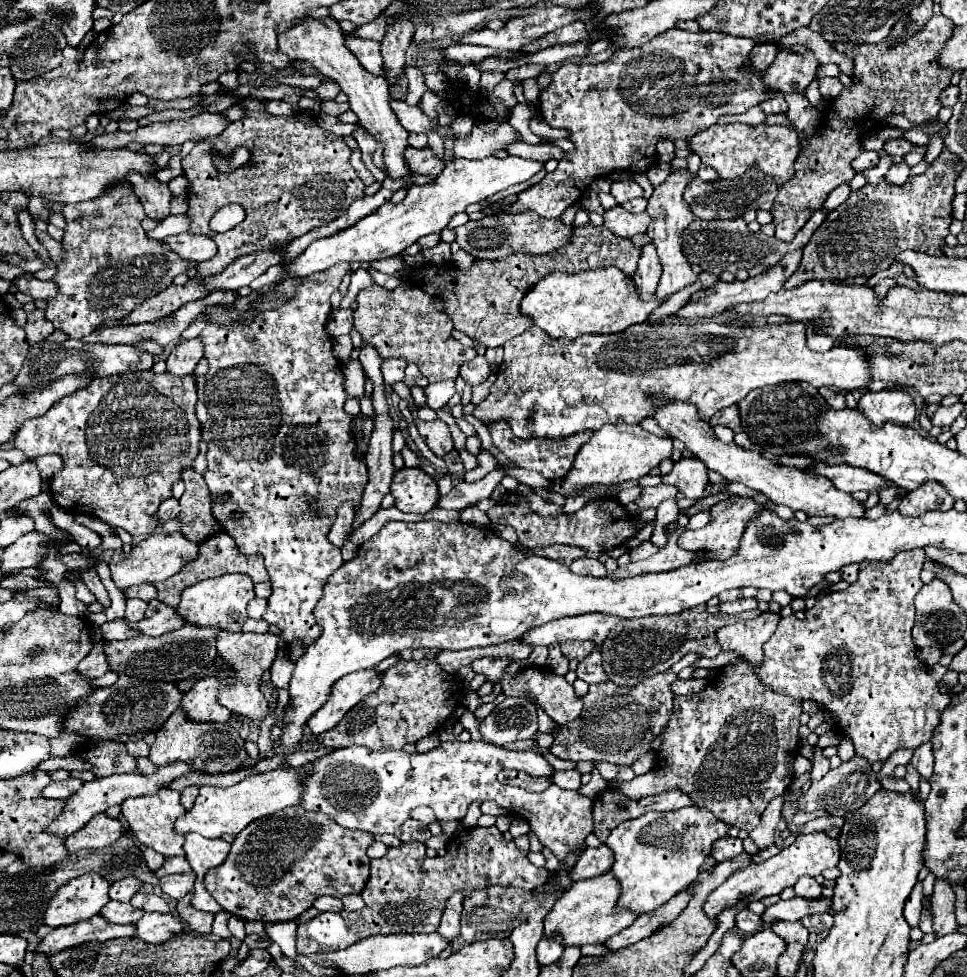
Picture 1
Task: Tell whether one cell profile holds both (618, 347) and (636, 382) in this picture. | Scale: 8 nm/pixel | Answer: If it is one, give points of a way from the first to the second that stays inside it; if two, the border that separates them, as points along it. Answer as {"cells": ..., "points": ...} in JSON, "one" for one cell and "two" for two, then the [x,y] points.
{"cells":"one","points":[[633,364]]}

